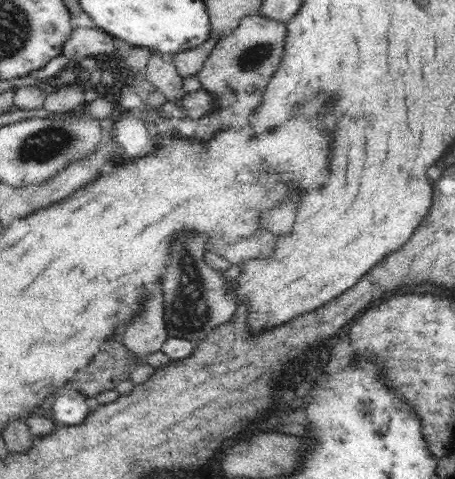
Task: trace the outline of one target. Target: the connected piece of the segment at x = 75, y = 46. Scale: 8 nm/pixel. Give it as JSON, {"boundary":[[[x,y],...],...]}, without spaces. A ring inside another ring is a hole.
{"boundary":[[[76,27],[63,42],[59,56],[69,59],[71,66],[85,57],[115,54],[115,39],[101,29]]]}

